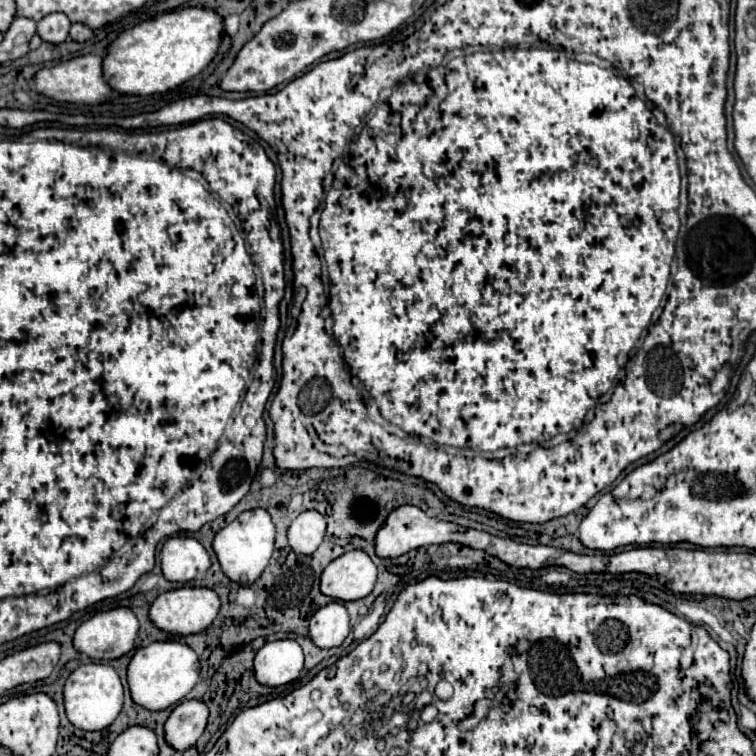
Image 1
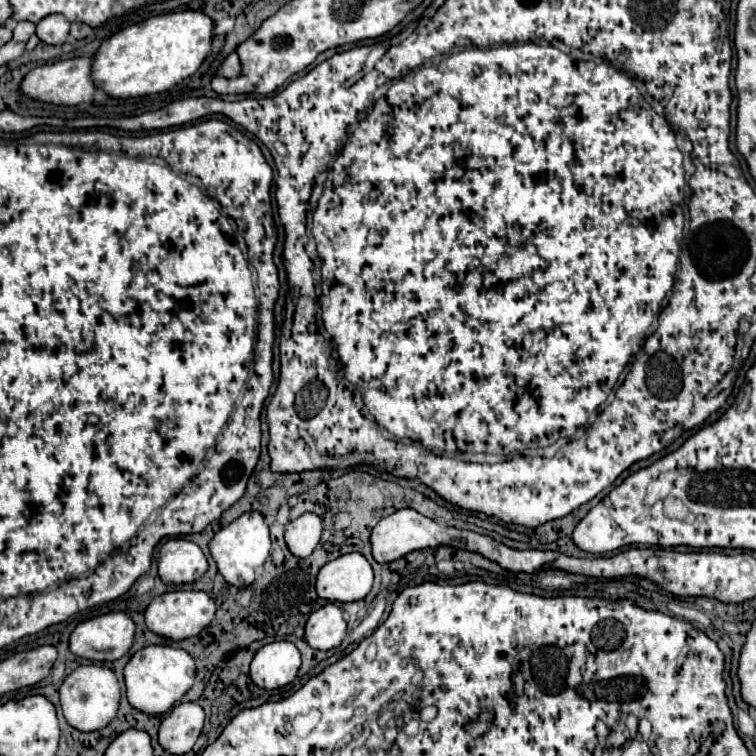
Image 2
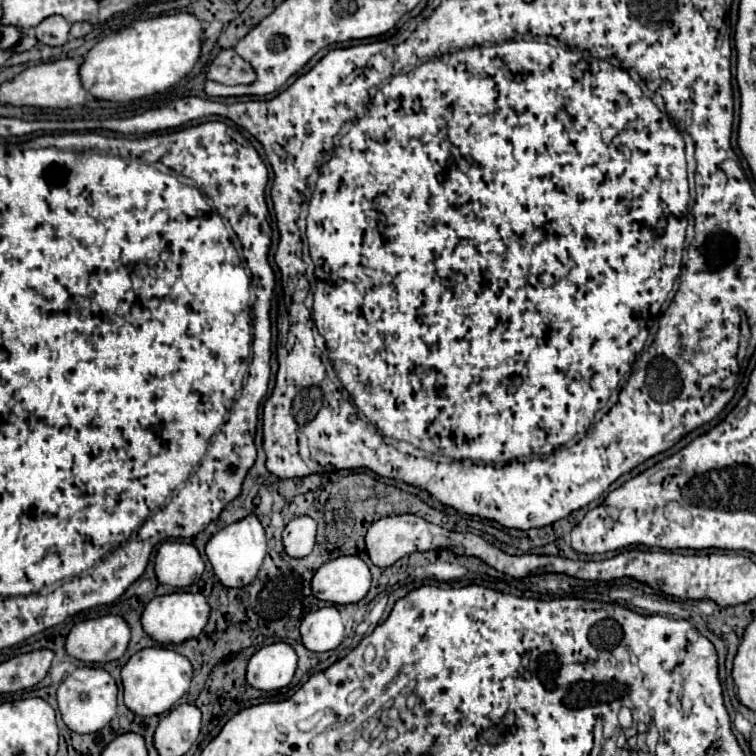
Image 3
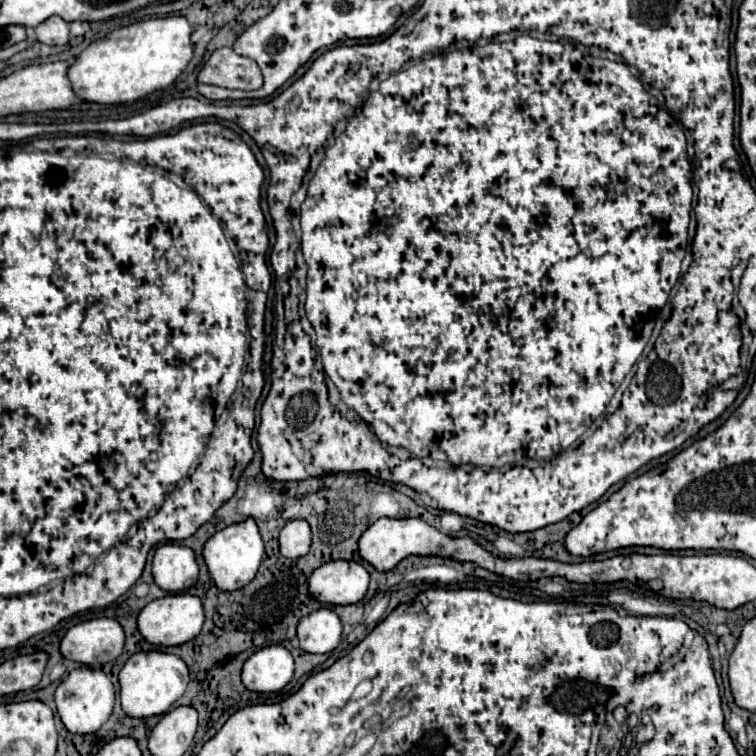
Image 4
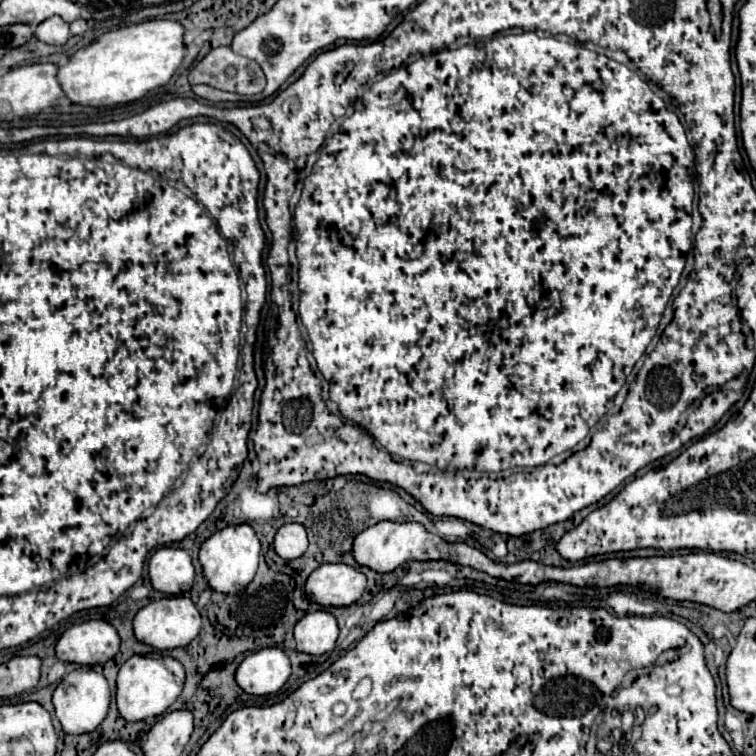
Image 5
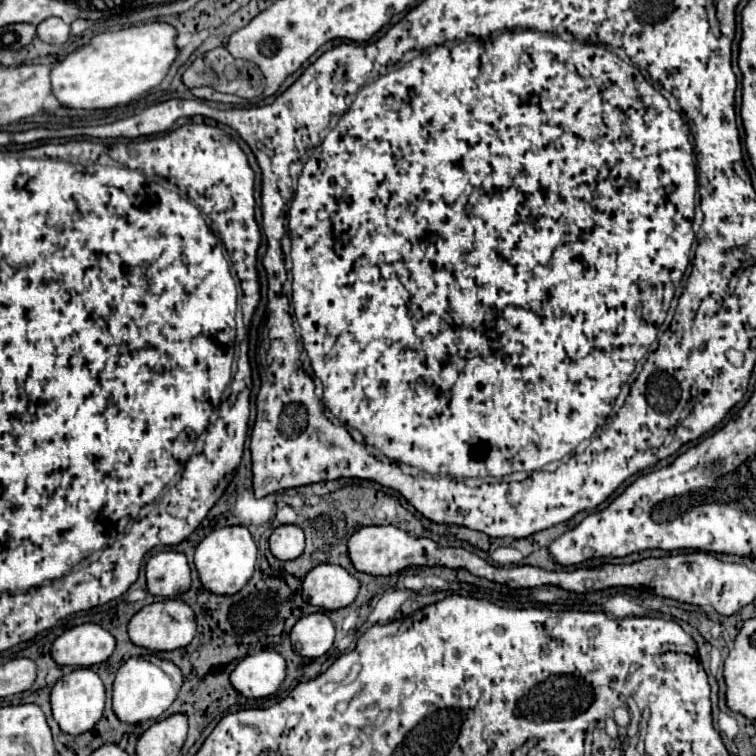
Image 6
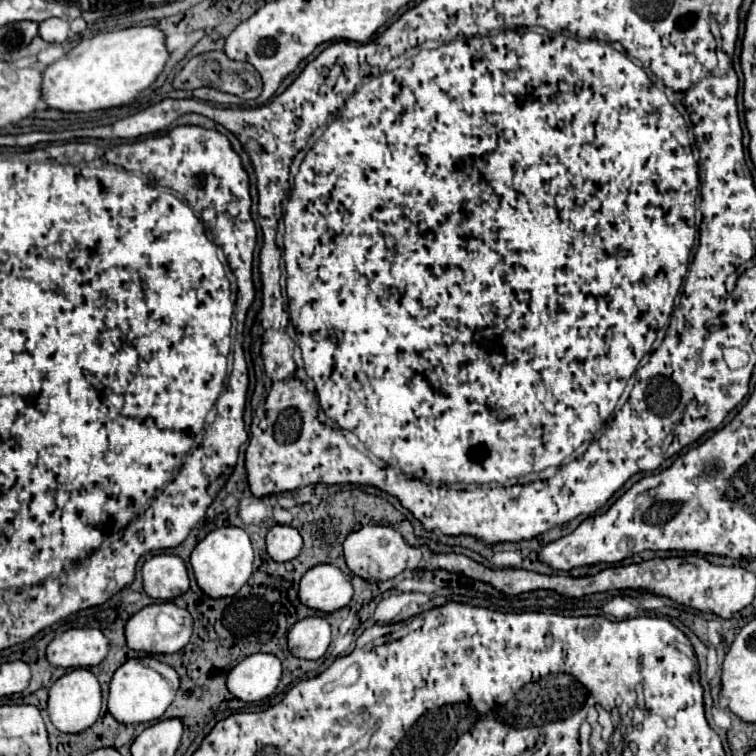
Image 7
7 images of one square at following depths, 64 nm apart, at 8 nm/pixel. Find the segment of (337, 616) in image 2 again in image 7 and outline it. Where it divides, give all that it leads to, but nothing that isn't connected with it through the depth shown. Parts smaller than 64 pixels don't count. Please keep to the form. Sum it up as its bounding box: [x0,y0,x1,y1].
[288,616,330,660]

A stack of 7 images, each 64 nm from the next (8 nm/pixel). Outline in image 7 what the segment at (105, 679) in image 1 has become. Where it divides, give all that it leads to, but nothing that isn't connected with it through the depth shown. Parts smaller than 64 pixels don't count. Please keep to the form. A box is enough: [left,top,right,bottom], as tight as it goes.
[48,668,102,734]

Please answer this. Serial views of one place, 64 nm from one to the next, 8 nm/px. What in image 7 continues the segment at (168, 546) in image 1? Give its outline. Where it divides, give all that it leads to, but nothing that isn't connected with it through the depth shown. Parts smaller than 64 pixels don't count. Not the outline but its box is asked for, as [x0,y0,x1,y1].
[142,554,190,600]

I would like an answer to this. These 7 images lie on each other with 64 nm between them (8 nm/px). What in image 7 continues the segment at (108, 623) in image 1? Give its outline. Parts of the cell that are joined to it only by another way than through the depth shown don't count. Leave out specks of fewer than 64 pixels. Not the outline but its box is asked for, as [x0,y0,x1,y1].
[46,628,110,668]

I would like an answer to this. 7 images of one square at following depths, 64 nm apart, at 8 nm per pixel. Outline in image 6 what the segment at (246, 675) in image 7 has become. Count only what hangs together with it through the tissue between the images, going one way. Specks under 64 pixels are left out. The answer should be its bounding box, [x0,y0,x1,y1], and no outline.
[230,650,286,698]

